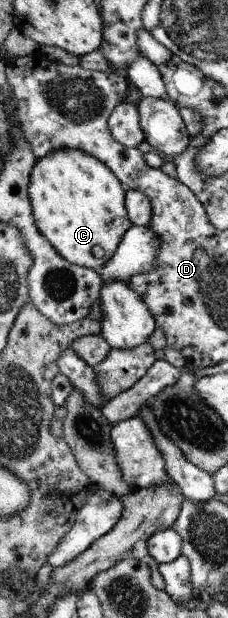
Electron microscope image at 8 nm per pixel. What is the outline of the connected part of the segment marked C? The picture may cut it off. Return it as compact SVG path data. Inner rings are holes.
M57 150L45 158L36 158L28 194L31 196L35 224L61 255L79 266L98 270L107 265L131 226L128 210L125 210L127 197L116 173L107 163L83 150Z

